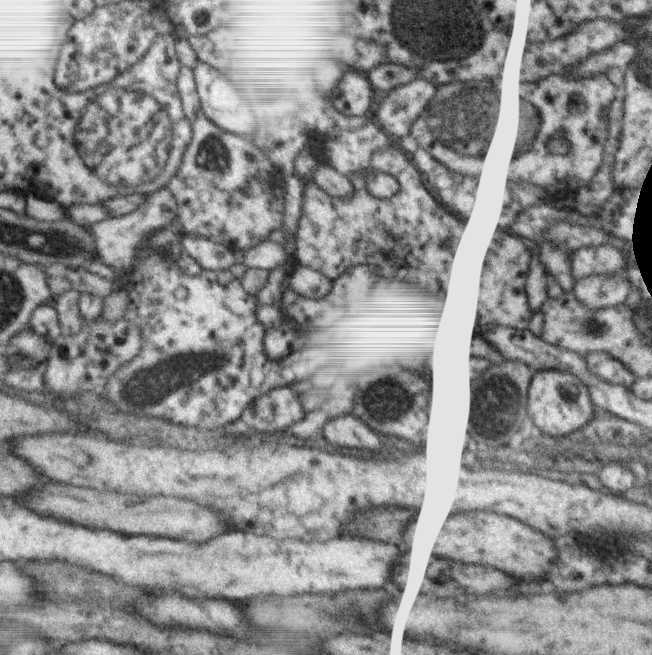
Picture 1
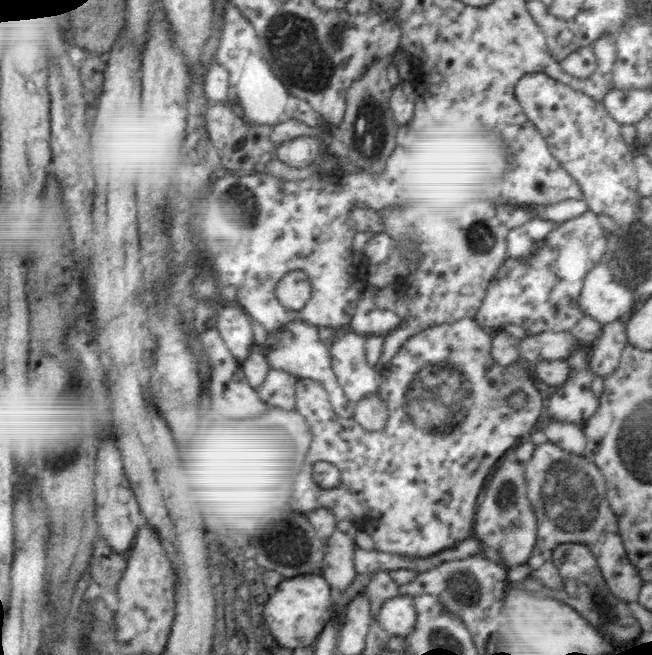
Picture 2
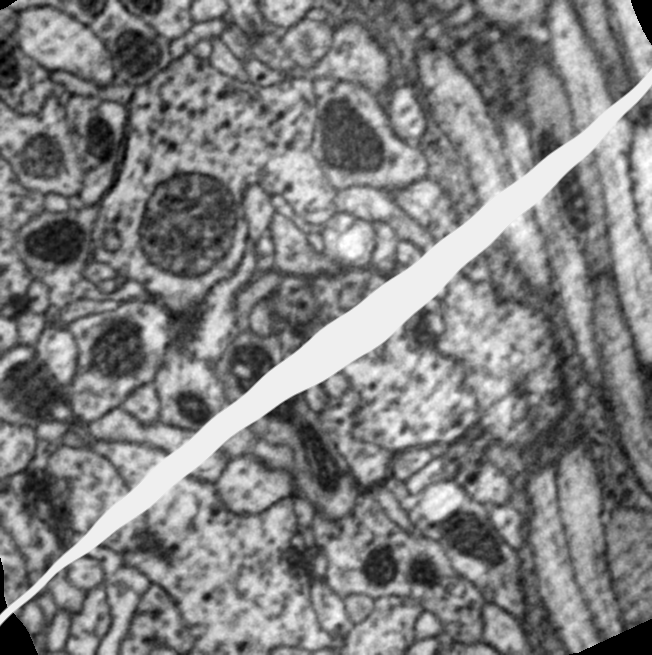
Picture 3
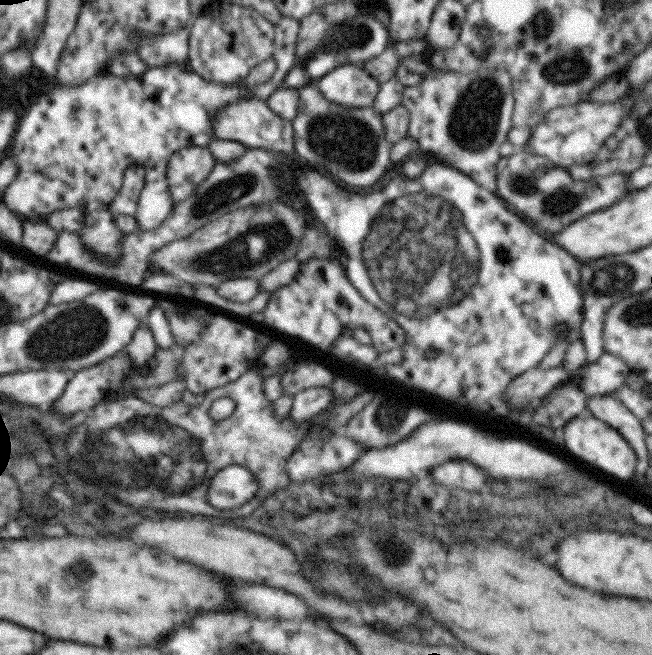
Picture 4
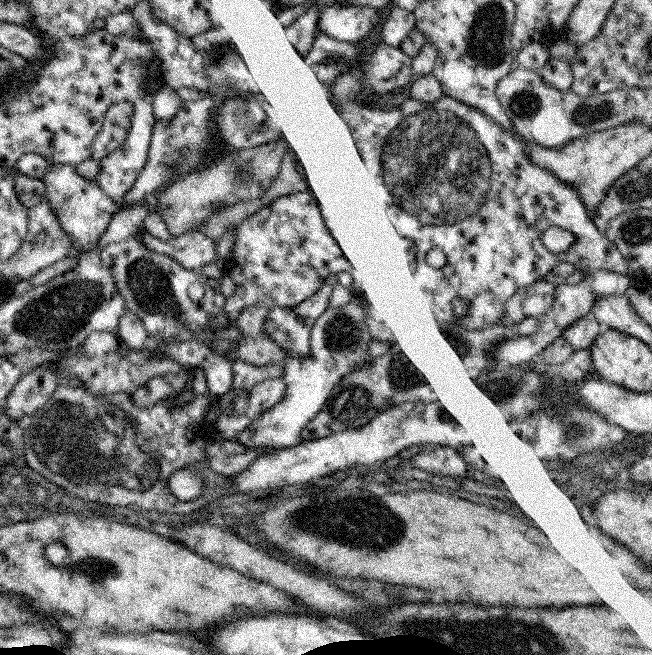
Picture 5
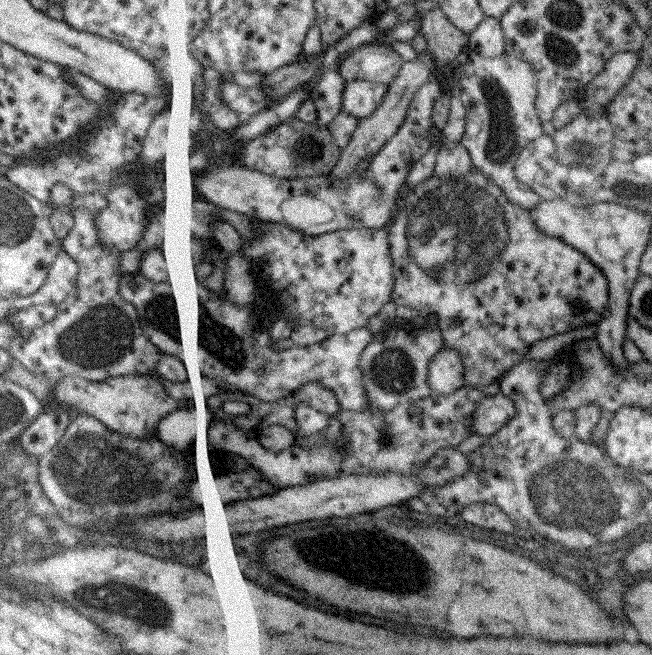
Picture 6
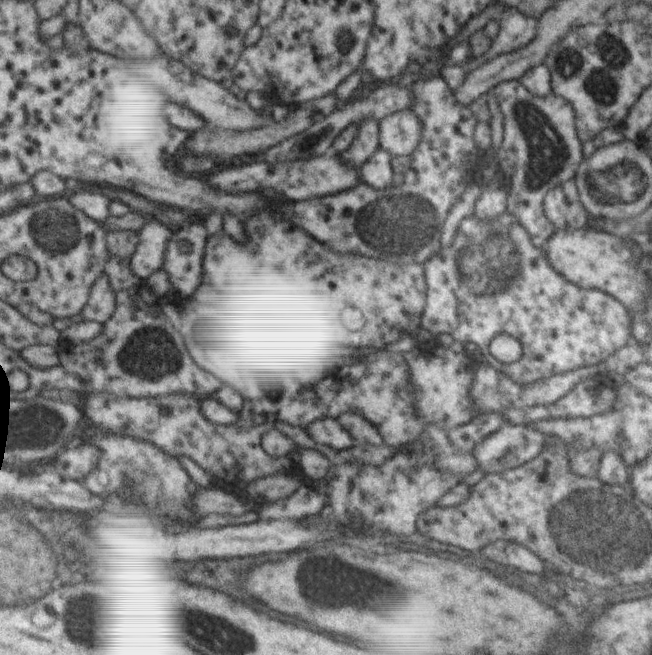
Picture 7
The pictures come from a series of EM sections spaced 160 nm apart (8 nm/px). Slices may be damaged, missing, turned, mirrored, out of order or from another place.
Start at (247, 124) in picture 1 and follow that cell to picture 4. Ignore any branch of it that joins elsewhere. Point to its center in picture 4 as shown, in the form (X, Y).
(251, 122)

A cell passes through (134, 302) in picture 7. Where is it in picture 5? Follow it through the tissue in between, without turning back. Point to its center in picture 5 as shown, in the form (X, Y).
(62, 315)

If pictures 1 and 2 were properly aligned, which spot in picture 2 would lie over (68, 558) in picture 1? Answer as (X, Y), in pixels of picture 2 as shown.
(62, 166)

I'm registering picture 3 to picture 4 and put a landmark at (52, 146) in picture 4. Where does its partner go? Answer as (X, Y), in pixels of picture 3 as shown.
(260, 624)

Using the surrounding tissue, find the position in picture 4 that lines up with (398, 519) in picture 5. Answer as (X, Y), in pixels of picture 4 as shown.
(420, 550)

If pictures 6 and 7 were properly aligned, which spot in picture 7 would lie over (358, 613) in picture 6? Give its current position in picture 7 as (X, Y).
(365, 640)

